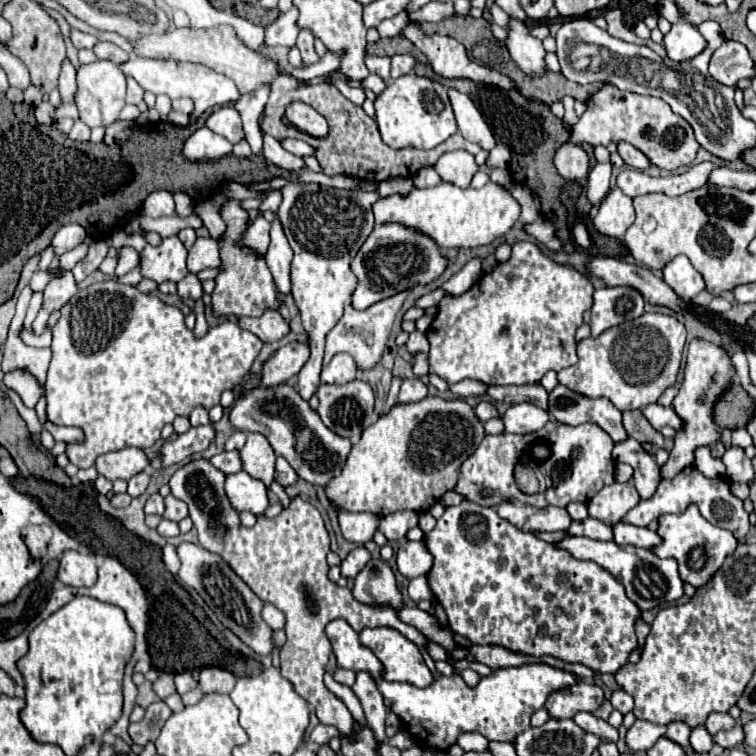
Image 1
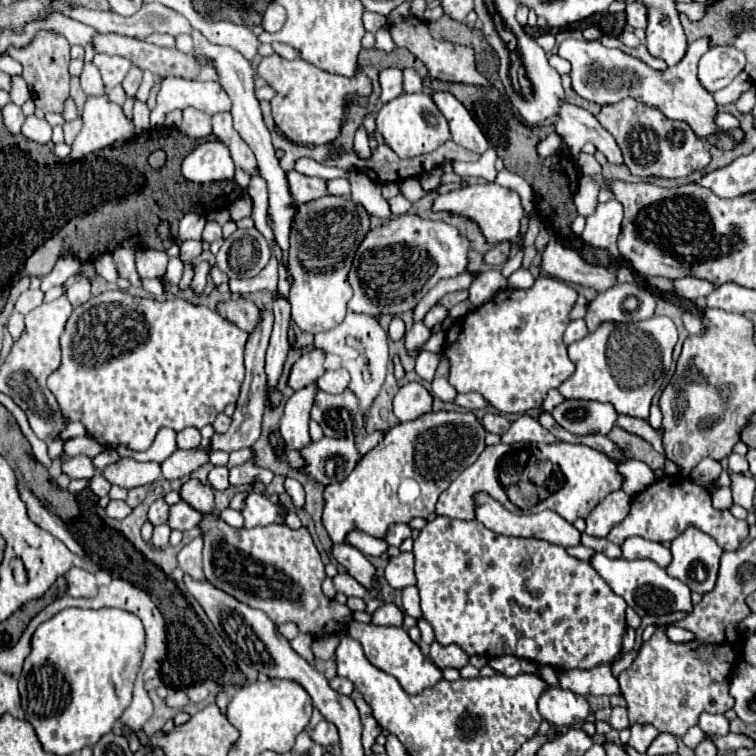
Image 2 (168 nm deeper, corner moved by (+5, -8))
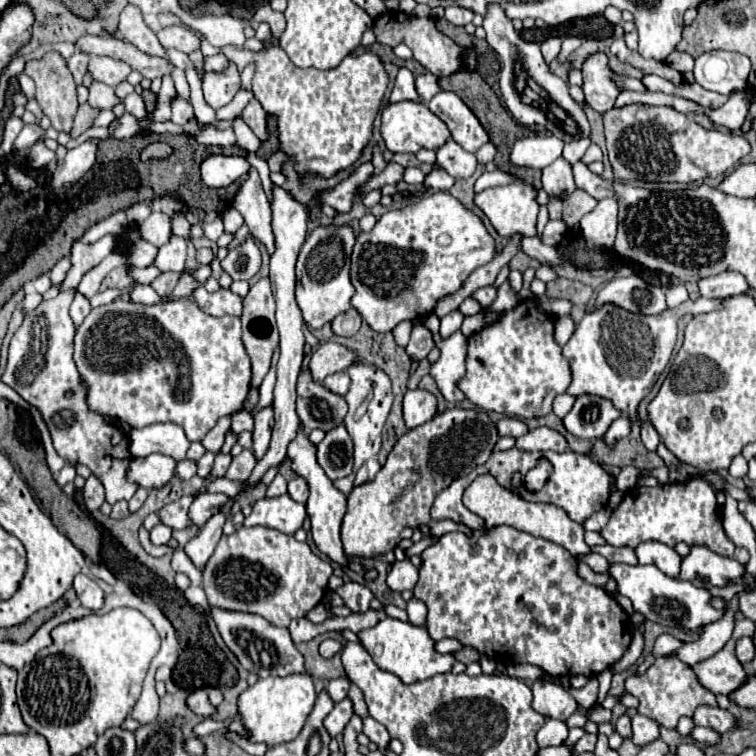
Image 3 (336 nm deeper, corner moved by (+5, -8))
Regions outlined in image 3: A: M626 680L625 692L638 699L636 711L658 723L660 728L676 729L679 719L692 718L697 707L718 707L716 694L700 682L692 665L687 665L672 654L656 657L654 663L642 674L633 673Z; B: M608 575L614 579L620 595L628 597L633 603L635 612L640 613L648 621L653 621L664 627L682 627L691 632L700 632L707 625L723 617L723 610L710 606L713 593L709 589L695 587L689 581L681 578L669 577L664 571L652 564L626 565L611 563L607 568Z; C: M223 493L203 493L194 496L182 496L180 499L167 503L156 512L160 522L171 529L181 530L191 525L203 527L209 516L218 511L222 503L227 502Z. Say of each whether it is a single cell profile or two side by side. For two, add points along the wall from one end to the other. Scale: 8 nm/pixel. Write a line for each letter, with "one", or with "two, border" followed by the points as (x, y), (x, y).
A: one
B: one
C: two, border (194, 496), (187, 510), (188, 519), (192, 524)

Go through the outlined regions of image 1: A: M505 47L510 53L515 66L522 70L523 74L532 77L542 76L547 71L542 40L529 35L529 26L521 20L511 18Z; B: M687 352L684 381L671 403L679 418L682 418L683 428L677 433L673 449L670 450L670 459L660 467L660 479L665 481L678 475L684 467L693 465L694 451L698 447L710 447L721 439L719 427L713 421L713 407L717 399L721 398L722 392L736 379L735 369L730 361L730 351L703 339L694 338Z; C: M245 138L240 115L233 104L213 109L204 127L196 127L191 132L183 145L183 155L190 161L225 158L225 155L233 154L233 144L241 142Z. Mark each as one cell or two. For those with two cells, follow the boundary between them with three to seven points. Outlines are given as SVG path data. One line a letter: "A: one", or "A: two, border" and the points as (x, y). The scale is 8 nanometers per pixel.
A: one
B: one
C: two, border (205, 126), (222, 134), (233, 143)

